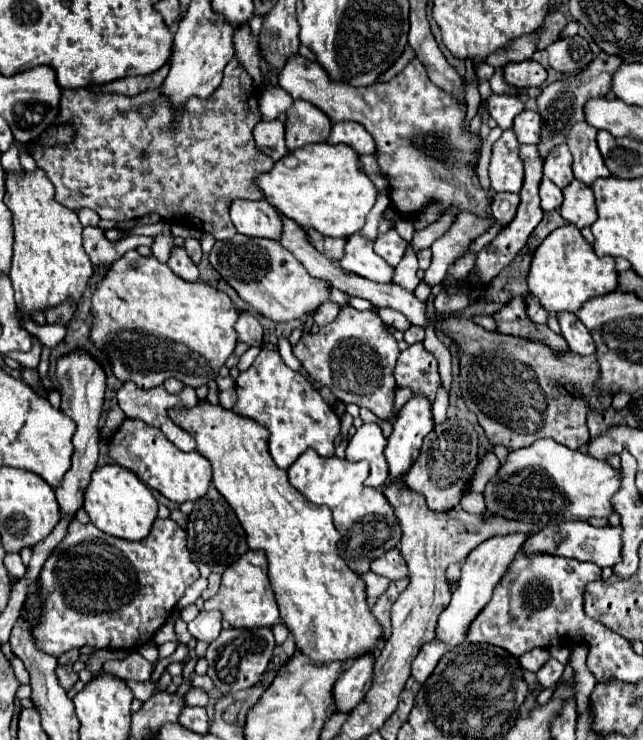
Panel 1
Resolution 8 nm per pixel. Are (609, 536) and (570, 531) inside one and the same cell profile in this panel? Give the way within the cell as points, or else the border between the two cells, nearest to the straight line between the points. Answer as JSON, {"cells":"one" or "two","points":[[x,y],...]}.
{"cells":"one","points":[[590,530]]}

